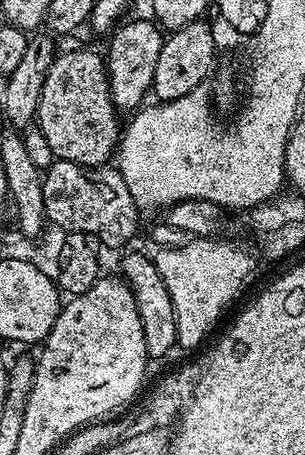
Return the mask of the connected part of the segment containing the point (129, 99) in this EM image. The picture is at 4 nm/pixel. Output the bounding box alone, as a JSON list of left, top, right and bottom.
[106,20,165,111]

